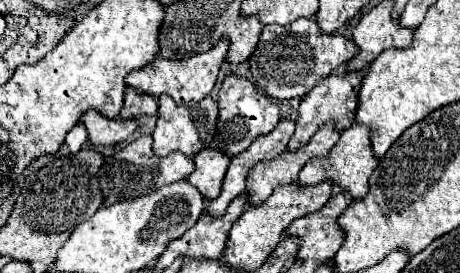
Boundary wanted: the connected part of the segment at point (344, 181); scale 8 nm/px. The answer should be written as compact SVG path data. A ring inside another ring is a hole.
M353 125L349 129L345 129L341 133L339 143L335 143L335 147L331 149L331 153L325 159L311 159L303 171L299 173L297 185L299 187L311 187L317 183L325 183L325 181L333 181L333 185L341 187L343 191L351 193L351 197L355 201L363 199L363 195L367 195L369 191L369 177L375 171L379 159L375 159L373 151L371 151L371 141L369 141L369 127L365 125Z

